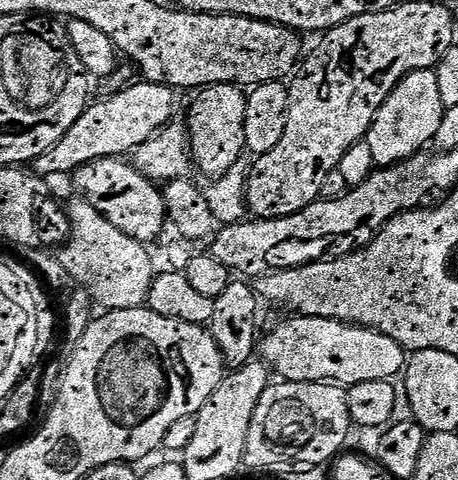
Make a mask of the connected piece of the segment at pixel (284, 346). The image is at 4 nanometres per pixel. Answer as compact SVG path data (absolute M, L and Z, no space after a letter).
M300 317L296 324L275 332L263 340L263 360L272 364L280 372L284 381L292 384L313 382L322 384L330 382L340 386L350 386L361 382L377 382L378 380L394 381L395 375L402 373L409 363L408 353L393 338L372 328L361 328L357 324L342 324L338 320L323 320L315 317Z

